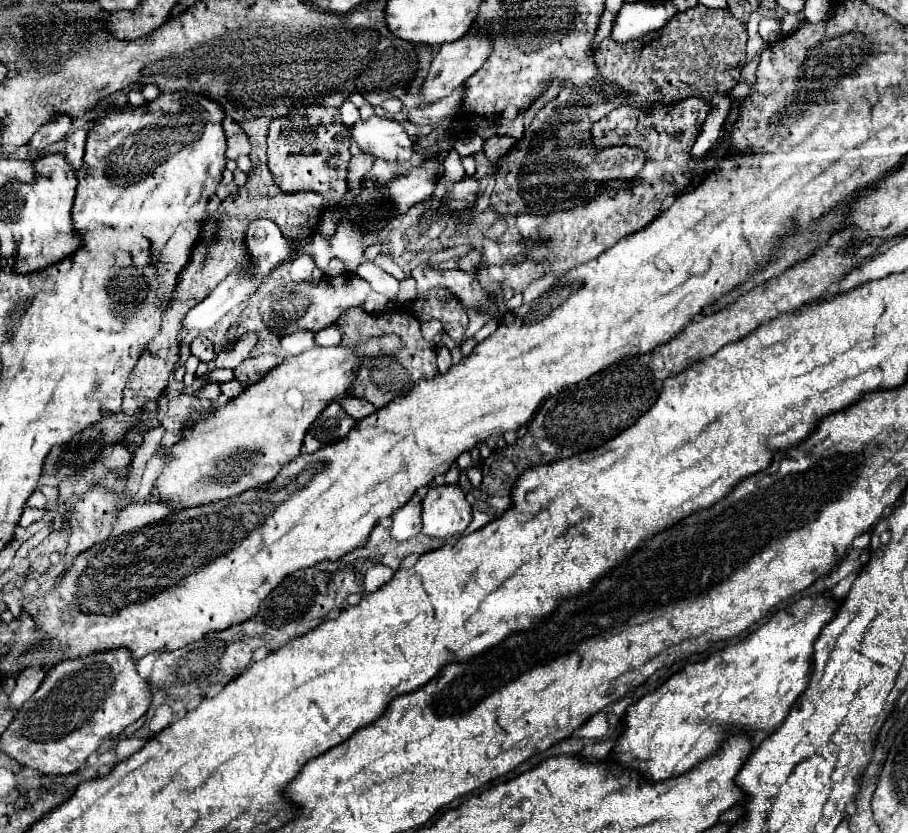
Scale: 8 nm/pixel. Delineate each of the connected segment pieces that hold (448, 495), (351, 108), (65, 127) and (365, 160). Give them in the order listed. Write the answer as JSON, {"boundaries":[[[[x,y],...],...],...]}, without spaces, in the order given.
{"boundaries":[[[[438,485],[428,487],[428,493],[422,497],[422,533],[430,537],[454,537],[466,531],[472,519],[472,507],[464,497],[464,491],[460,485]]],[[[344,101],[344,105],[340,107],[340,111],[342,111],[342,121],[344,121],[344,125],[346,127],[352,127],[358,119],[360,119],[360,111],[358,111],[358,107],[352,103],[352,101]]],[[[66,115],[54,117],[50,123],[46,123],[46,125],[30,139],[28,147],[30,147],[32,151],[36,151],[36,153],[44,151],[44,149],[50,147],[52,143],[64,139],[64,135],[70,131],[70,123],[72,123],[72,121],[70,121],[70,117],[66,117]]],[[[360,153],[350,159],[350,163],[348,163],[348,185],[352,189],[358,191],[358,187],[362,183],[362,179],[366,177],[372,161],[374,161],[374,156],[366,153]]]]}

